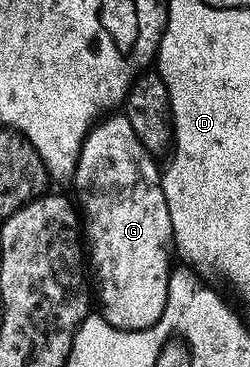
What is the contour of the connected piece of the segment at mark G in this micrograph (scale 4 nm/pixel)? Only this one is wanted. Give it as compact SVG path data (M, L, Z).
M111 114L100 119L83 140L73 181L75 192L79 195L81 216L85 221L89 264L95 267L95 280L99 283L97 300L103 303L101 314L114 328L126 332L152 328L157 318L161 318L173 271L173 226L169 222L169 206L165 206L161 168L155 164L158 164L156 157L147 152L145 146L141 146L141 138L137 138L133 126L129 126L126 114Z

